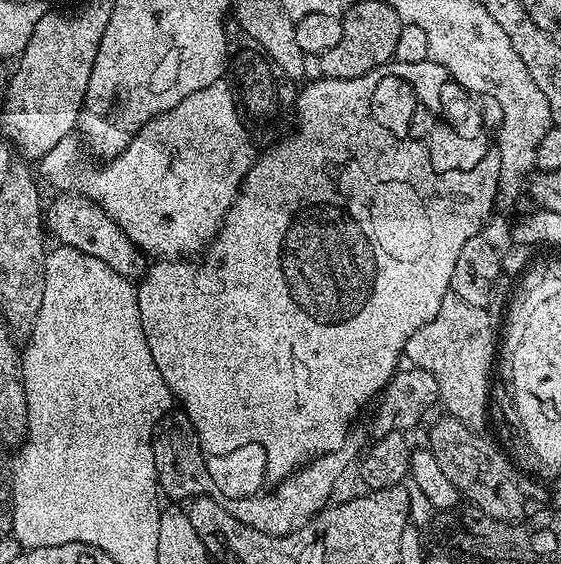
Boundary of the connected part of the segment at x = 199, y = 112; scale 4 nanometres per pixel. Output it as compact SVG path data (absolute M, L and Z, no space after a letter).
M219 81L208 85L208 89L200 89L188 97L184 97L184 101L180 101L180 105L176 105L171 111L165 111L163 115L156 116L148 125L144 125L138 130L136 137L122 150L121 155L103 162L101 164L102 168L99 171L86 160L86 155L88 156L87 148L77 134L64 137L64 141L59 141L53 149L48 149L48 153L40 160L43 177L55 187L53 189L55 192L77 193L79 196L88 199L91 203L96 203L98 206L104 208L110 214L110 218L114 220L114 223L120 225L123 233L138 246L139 251L143 255L157 257L159 260L197 256L199 252L214 242L218 228L226 220L226 214L230 212L231 205L234 204L239 191L242 190L242 182L245 181L246 175L250 171L250 166L253 165L256 158L256 150L254 151L254 147L256 148L255 140L252 138L245 122L240 118L240 107L236 102L235 92L232 90L231 84L227 83L226 81Z

